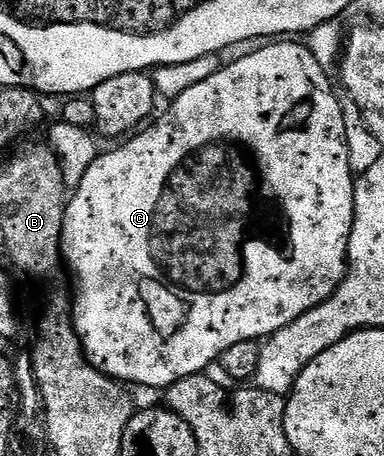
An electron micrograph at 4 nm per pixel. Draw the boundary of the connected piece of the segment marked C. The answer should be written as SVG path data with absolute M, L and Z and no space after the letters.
M284 38L279 42L265 43L268 44L265 48L260 48L257 52L248 52L245 56L238 57L233 64L225 63L218 70L218 74L214 74L214 78L206 78L206 82L198 82L198 86L190 86L190 90L186 90L186 94L182 94L177 100L173 100L167 105L168 109L160 117L157 118L156 116L143 130L137 131L131 138L125 139L123 141L125 144L121 148L112 148L109 152L101 151L97 155L95 162L90 166L90 170L86 170L86 178L82 178L82 182L71 193L64 210L60 254L63 267L68 267L68 272L72 275L72 284L70 283L71 291L74 293L72 325L76 327L80 345L84 347L84 356L98 371L109 376L111 380L118 380L125 386L141 384L144 388L166 390L174 382L178 382L182 378L207 373L208 368L219 361L220 355L226 350L230 350L230 346L235 346L237 342L246 342L247 340L263 341L278 330L282 330L290 322L297 320L302 314L309 312L314 306L326 302L334 295L344 277L347 276L348 243L354 226L354 190L356 189L356 181L353 172L350 170L350 158L346 150L346 122L342 122L340 96L337 93L332 93L332 84L328 81L329 73L318 62L318 58L314 58L312 51L303 43L295 44L292 40L295 39Z

